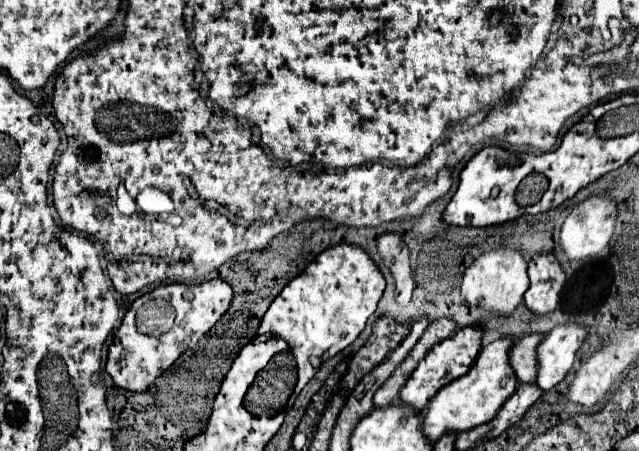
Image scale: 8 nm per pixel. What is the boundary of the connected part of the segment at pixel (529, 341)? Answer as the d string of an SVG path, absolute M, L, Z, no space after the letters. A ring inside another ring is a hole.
M543 334L523 336L511 350L511 366L519 378L519 382L533 384L537 380L537 342L541 342Z

